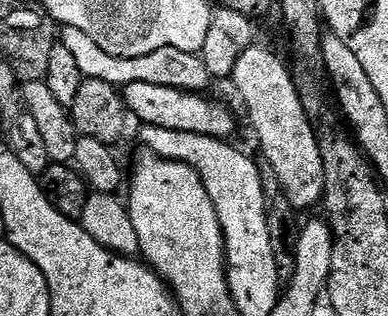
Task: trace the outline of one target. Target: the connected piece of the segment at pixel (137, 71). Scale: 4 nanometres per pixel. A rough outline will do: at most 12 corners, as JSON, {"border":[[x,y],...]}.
{"border":[[62,27],[84,79],[120,88],[161,84],[203,92],[213,82],[199,54],[157,48],[118,58],[81,28]]}

